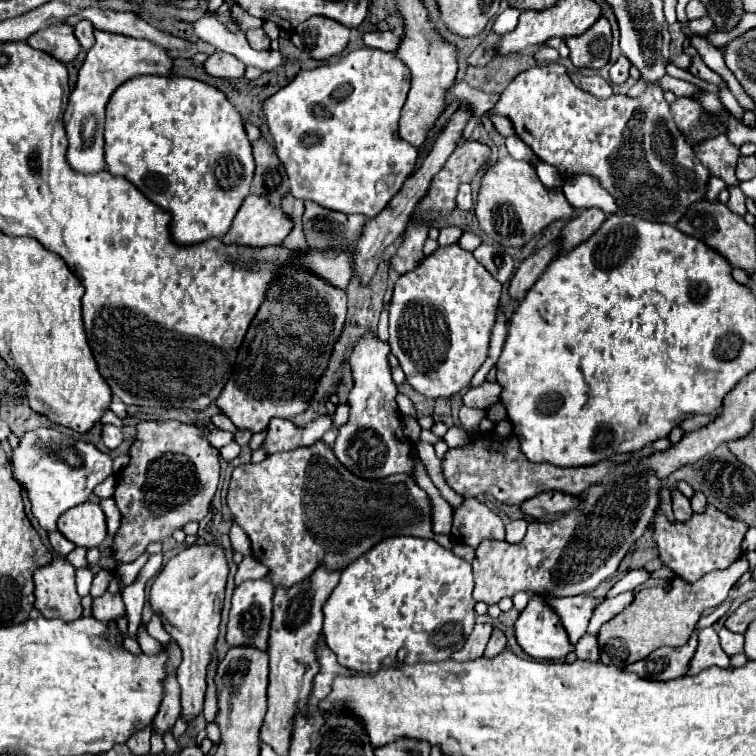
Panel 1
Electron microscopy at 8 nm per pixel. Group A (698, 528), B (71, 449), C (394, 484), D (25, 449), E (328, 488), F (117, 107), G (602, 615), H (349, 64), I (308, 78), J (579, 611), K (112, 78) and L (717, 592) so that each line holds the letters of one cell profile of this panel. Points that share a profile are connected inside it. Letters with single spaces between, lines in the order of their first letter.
A
B D
C E
F
G
H I
J
K
L

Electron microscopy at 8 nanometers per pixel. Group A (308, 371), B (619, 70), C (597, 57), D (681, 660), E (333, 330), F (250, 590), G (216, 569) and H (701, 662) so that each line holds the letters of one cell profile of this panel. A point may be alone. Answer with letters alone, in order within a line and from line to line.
A E
B
C
D
F
G
H

